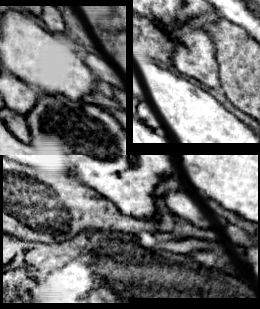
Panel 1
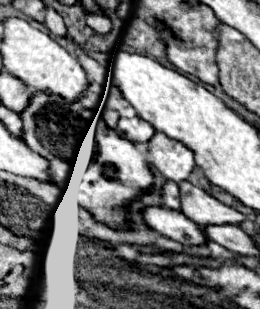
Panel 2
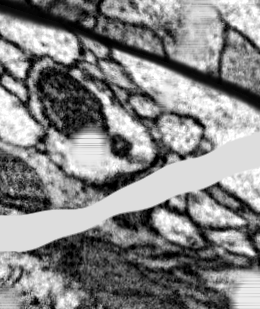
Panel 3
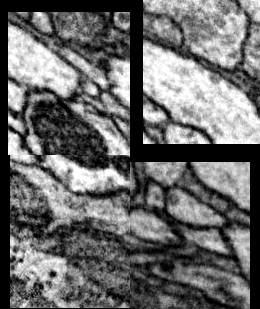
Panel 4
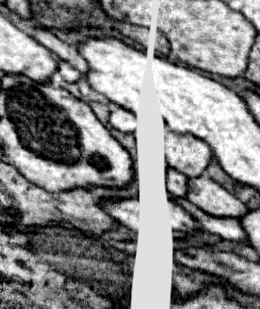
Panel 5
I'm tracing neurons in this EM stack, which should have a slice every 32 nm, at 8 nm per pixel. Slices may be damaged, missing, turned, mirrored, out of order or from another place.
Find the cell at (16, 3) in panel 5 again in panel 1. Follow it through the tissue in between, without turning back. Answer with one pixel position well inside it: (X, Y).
(51, 15)

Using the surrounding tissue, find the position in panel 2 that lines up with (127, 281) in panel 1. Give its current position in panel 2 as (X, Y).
(107, 291)

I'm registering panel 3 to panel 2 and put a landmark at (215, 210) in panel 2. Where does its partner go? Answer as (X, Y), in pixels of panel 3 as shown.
(221, 218)

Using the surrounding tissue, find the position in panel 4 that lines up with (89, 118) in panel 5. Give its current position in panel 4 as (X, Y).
(111, 129)

